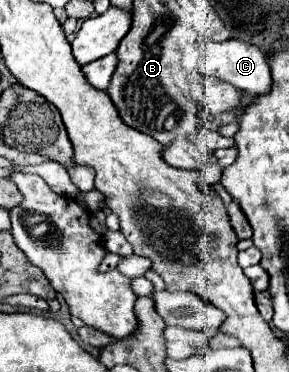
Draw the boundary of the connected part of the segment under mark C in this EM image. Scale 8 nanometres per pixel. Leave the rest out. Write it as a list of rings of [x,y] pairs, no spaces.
[[[227,40],[227,42],[205,42],[199,50],[199,68],[205,76],[215,76],[223,82],[233,84],[235,88],[249,92],[253,96],[261,96],[271,90],[271,68],[267,62],[267,54],[243,40]]]

